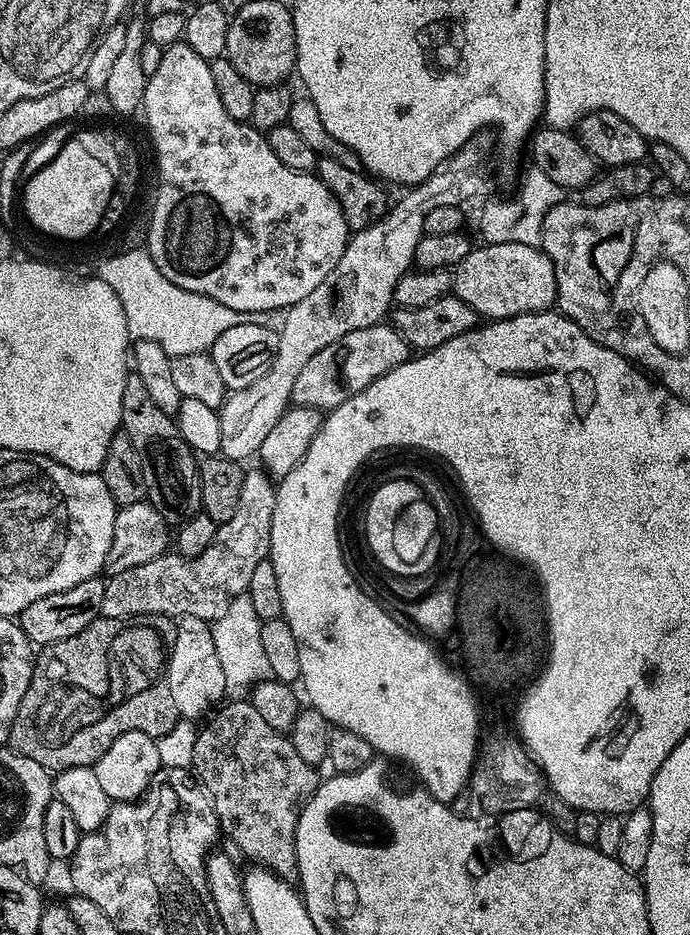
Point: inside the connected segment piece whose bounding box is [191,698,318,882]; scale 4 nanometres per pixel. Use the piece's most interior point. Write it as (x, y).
(259, 785)

